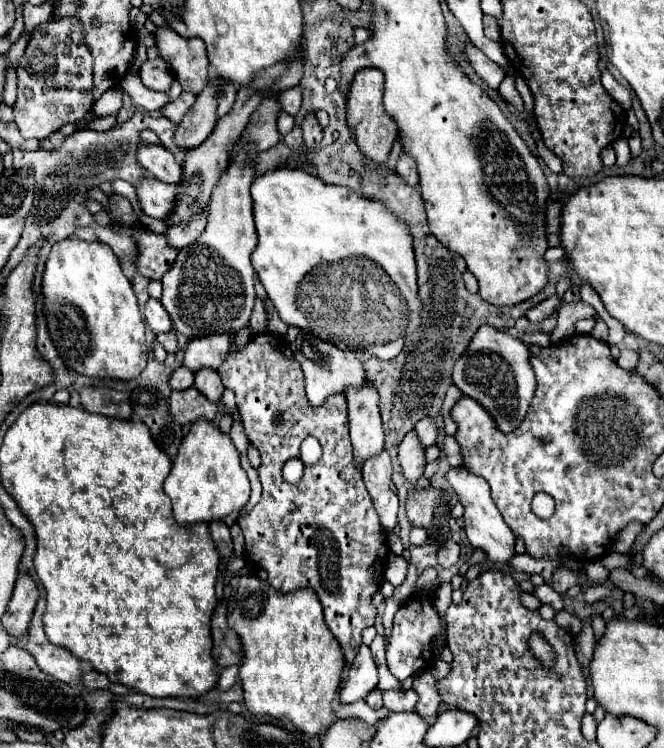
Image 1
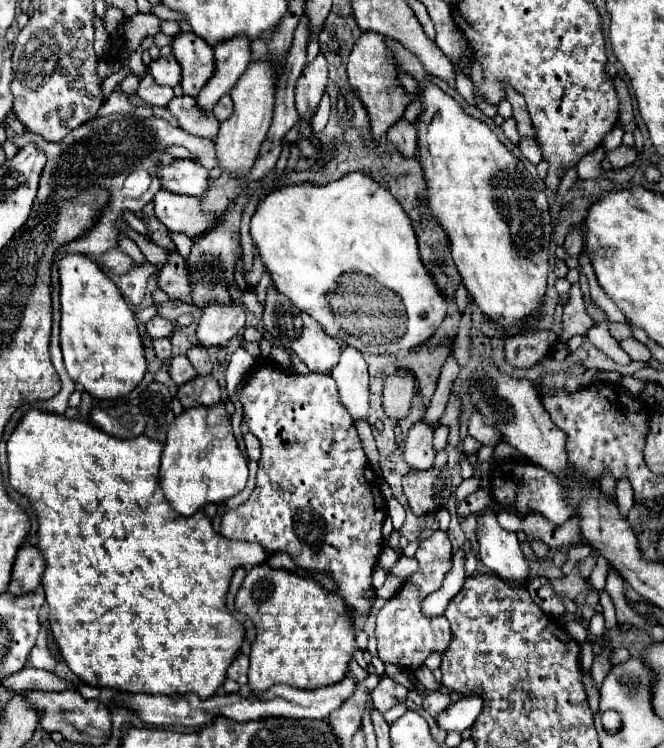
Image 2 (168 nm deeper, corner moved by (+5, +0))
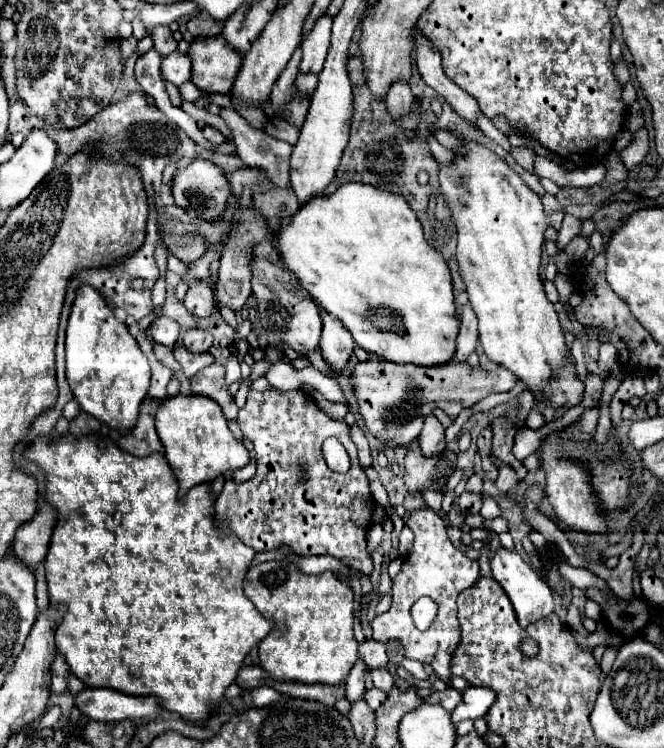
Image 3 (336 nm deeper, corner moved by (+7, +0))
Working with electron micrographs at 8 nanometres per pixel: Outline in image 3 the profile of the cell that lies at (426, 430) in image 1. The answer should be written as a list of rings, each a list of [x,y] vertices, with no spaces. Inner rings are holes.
[[[471,304],[461,308],[461,332],[457,336],[457,352],[453,360],[467,360],[477,344],[477,316],[473,314]]]

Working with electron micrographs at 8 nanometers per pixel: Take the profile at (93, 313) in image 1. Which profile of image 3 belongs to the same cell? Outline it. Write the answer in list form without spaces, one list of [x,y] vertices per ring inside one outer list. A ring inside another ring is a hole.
[[[83,286],[75,298],[67,326],[67,382],[81,410],[119,434],[133,430],[139,404],[147,396],[151,368],[127,326],[113,316],[113,308],[91,286]]]

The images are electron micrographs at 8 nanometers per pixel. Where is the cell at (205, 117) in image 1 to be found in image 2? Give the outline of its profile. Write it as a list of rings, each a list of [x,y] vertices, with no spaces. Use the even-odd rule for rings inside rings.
[[[235,38],[235,42],[225,42],[215,48],[215,72],[197,96],[199,110],[209,114],[217,100],[237,84],[241,74],[247,70],[249,54],[249,42],[243,42],[243,38]]]

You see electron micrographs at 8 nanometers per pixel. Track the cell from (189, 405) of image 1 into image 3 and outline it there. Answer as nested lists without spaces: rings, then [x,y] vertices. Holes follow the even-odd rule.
[[[211,364],[205,370],[197,372],[191,380],[191,390],[203,396],[213,398],[221,408],[227,420],[237,420],[237,404],[229,394],[229,386],[225,382],[225,368],[221,364]]]

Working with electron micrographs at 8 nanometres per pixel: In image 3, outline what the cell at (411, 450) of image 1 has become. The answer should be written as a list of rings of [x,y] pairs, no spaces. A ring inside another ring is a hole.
[[[429,414],[425,418],[425,426],[423,426],[417,440],[421,444],[423,454],[427,454],[427,456],[439,454],[441,450],[445,450],[445,428],[443,428],[443,424],[433,414]],[[441,440],[443,440],[443,448],[441,448]]]

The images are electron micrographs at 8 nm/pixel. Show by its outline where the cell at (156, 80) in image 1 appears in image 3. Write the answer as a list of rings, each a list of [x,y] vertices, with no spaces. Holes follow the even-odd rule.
[[[175,50],[163,58],[161,72],[165,80],[169,80],[175,86],[181,86],[191,80],[191,60],[187,54],[181,54]]]

